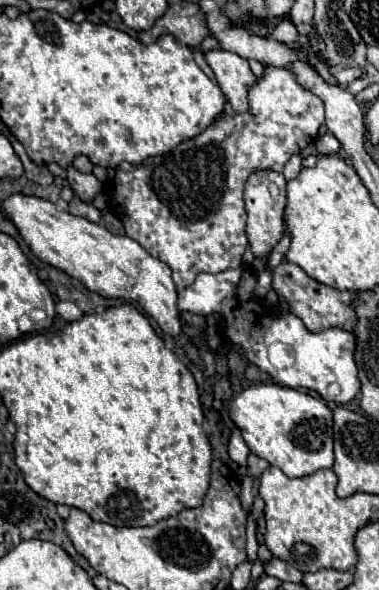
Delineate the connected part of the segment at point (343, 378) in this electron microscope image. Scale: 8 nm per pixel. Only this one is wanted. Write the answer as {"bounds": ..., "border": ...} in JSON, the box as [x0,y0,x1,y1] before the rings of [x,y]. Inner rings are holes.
{"bounds":[177,266,361,404],"border":[[[243,266],[225,270],[219,274],[199,274],[191,286],[179,292],[177,308],[181,312],[193,312],[199,316],[209,316],[219,312],[225,320],[225,336],[229,342],[241,346],[251,364],[259,370],[271,374],[275,384],[287,388],[307,388],[315,390],[323,400],[333,400],[335,404],[351,402],[359,390],[361,382],[355,364],[355,336],[353,332],[331,328],[319,334],[311,334],[303,322],[287,314],[283,318],[259,316],[255,312],[253,298],[255,276]]]}

